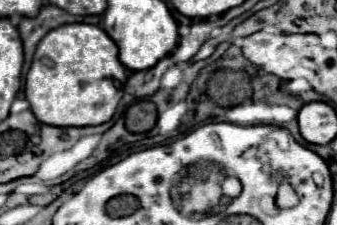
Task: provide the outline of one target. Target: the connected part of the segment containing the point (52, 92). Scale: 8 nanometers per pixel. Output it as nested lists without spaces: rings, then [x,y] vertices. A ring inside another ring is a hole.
[[[72,23],[62,25],[44,35],[38,43],[34,53],[32,67],[26,75],[26,99],[30,101],[30,109],[36,119],[44,125],[54,127],[86,127],[86,125],[100,125],[112,119],[118,101],[122,99],[122,87],[128,79],[126,69],[118,61],[118,47],[116,43],[100,29],[98,25],[88,23]]]

